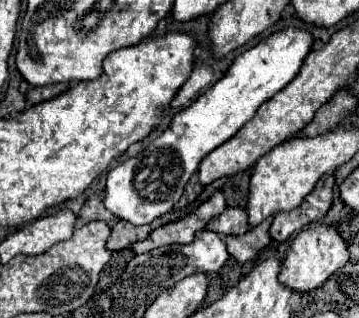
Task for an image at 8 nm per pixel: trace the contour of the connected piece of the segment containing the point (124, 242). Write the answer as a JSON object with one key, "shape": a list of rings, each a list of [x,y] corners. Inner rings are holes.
{"shape":[[[169,211],[167,215],[155,219],[155,221],[149,223],[149,225],[131,225],[131,223],[119,221],[119,223],[113,227],[113,231],[111,231],[111,237],[109,237],[109,241],[107,241],[107,249],[109,249],[109,251],[119,251],[119,249],[131,247],[131,245],[137,243],[137,241],[145,241],[153,229],[171,223],[173,217],[179,219],[179,215],[181,215],[181,213]]]}

